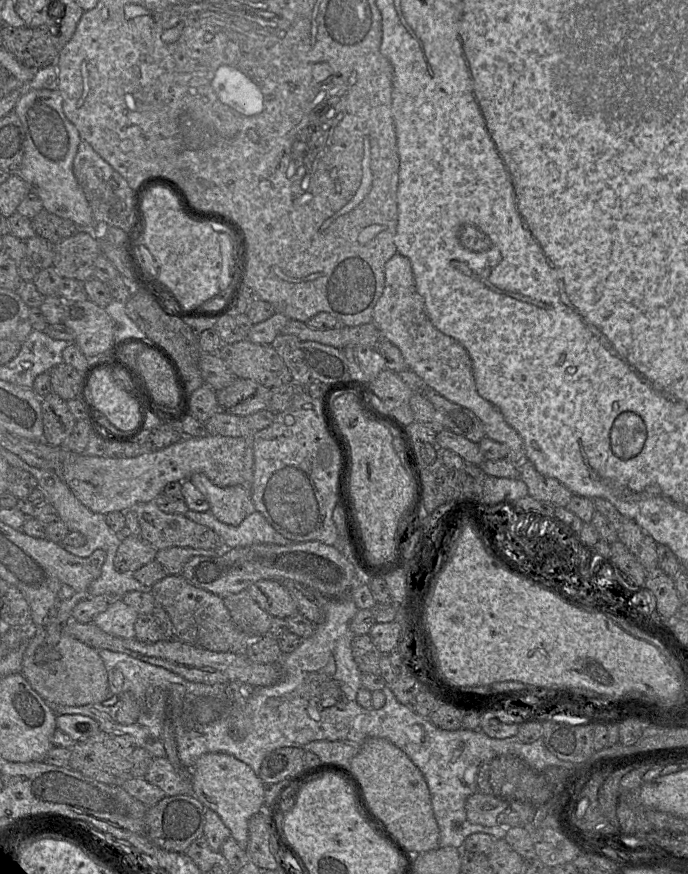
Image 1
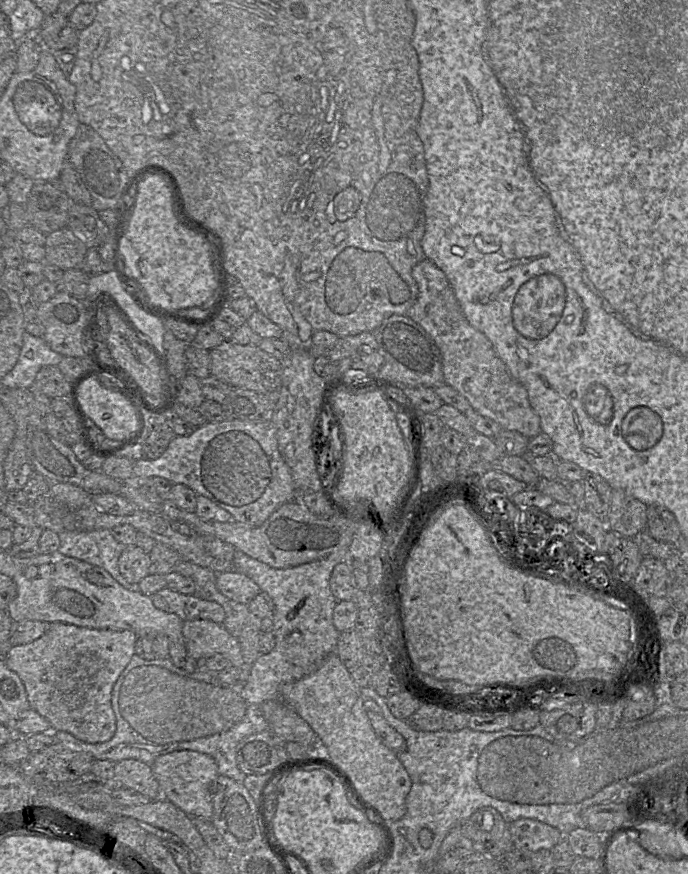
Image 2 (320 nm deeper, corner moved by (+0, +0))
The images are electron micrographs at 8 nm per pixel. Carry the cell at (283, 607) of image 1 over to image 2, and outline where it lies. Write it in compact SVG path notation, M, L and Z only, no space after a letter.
M235 570L218 573L216 586L223 595L242 604L248 604L261 592L251 578Z

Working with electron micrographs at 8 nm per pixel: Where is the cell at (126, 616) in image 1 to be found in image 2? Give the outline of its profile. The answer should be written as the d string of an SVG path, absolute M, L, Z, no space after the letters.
M53 622L38 639L27 644L12 645L4 662L22 681L30 709L44 717L52 731L68 732L86 743L103 743L115 734L116 718L111 706L111 692L114 683L135 655L138 636L131 630L98 629Z

